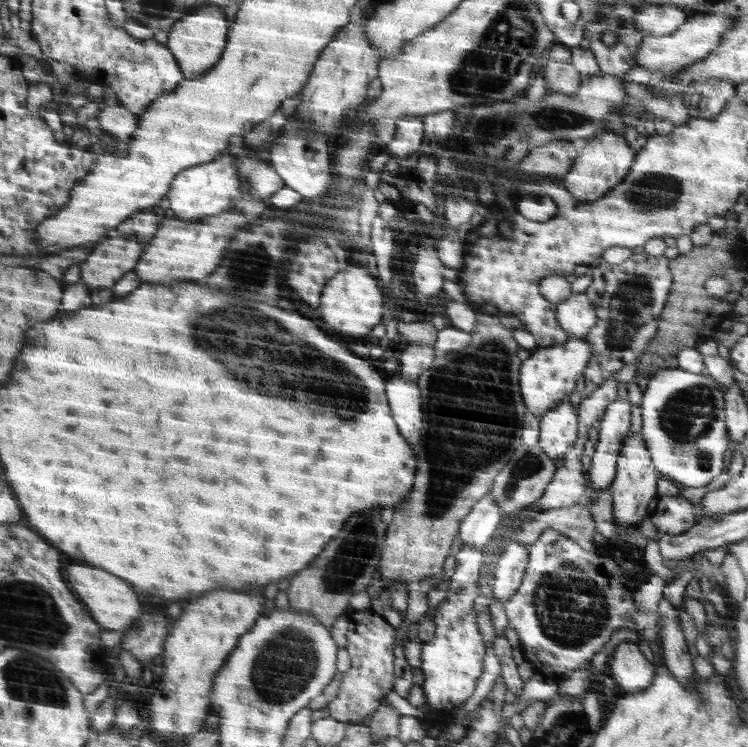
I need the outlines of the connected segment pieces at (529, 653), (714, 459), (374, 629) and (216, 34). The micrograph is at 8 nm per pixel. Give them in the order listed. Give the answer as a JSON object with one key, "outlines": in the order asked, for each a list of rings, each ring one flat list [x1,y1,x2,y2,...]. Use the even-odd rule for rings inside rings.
{"outlines":[[[547,528,530,546,530,559,525,578,516,592,504,604,509,625,518,632,525,662,532,666,536,674,554,676,580,670,591,662,592,656,612,638,620,628,641,631,655,628,660,624,660,615,649,609,638,611,632,604,636,586,628,576,622,574,618,564,614,564,611,549,608,547,586,551,560,530]],[[680,367,661,370,648,381,641,400,641,432,663,480,700,488,722,472,730,435,720,388,717,379,705,372,694,374]],[[371,608,353,610,349,614,346,650,351,666,340,678,339,693,328,703,330,717,346,725,349,723,367,723,377,712,384,695,394,691,397,682,396,650,398,645,398,626,386,622,382,615]],[[202,6,173,26,168,33,167,45,181,66,183,77,200,76,221,61,222,53,225,52,225,46,229,42,230,27,229,21,226,22,224,10,218,6]]]}

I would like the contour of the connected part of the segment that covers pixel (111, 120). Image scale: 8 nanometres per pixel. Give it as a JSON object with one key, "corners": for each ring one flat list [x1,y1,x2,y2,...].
{"corners":[[119,104,115,107,100,107,98,121,104,131,125,143,130,142,139,129,141,118,134,111]]}

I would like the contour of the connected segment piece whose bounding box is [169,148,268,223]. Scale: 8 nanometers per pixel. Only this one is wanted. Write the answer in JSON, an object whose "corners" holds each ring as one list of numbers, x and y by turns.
{"corners":[[227,148,220,158,215,158,208,164,189,167,177,174,172,184,174,190,170,190,170,208,174,208,176,212,174,216,178,216,180,220,198,220,202,216,216,216,229,212,230,209,238,209,245,214,246,218,250,218,250,222,254,223,254,220,262,218,268,206,266,202,260,206,260,200,248,194,243,195,240,184,238,167]]}

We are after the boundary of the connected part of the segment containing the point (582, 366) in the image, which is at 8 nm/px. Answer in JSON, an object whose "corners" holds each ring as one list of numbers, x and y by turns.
{"corners":[[570,336,564,344,531,351,520,370,520,387,526,411,541,418,546,412,561,405,564,396,574,390,574,382,582,376,582,370,586,370,592,354,592,346,589,346,585,336]]}

